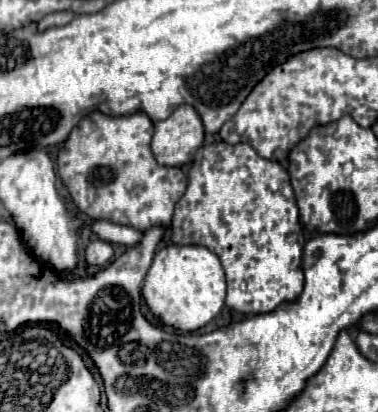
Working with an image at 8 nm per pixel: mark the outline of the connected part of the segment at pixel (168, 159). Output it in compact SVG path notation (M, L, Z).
M179 106L169 118L155 124L151 140L153 156L163 166L185 166L203 144L203 124L195 108Z

